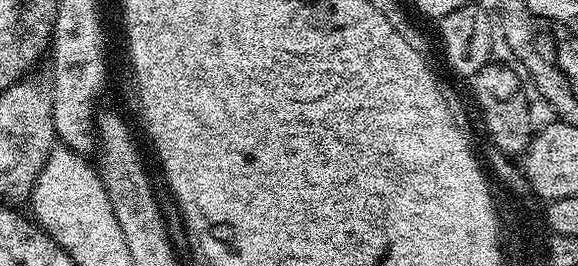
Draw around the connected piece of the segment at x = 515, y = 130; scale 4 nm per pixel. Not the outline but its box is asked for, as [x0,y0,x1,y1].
[471,62,535,158]

